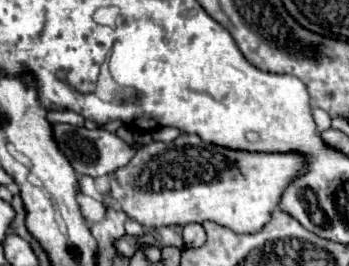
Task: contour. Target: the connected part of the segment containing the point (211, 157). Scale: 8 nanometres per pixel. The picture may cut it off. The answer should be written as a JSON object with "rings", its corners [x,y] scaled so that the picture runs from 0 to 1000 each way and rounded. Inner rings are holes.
{"rings":[[[519,504],[490,541],[427,534],[404,549],[375,609],[324,654],[318,737],[347,767],[364,812],[415,857],[605,827],[645,857],[662,857],[679,880],[731,880],[777,827],[777,797],[799,782],[799,752],[828,684],[862,669],[862,654],[874,654],[868,579],[736,579],[708,564],[662,564],[582,534],[553,504]]]}

